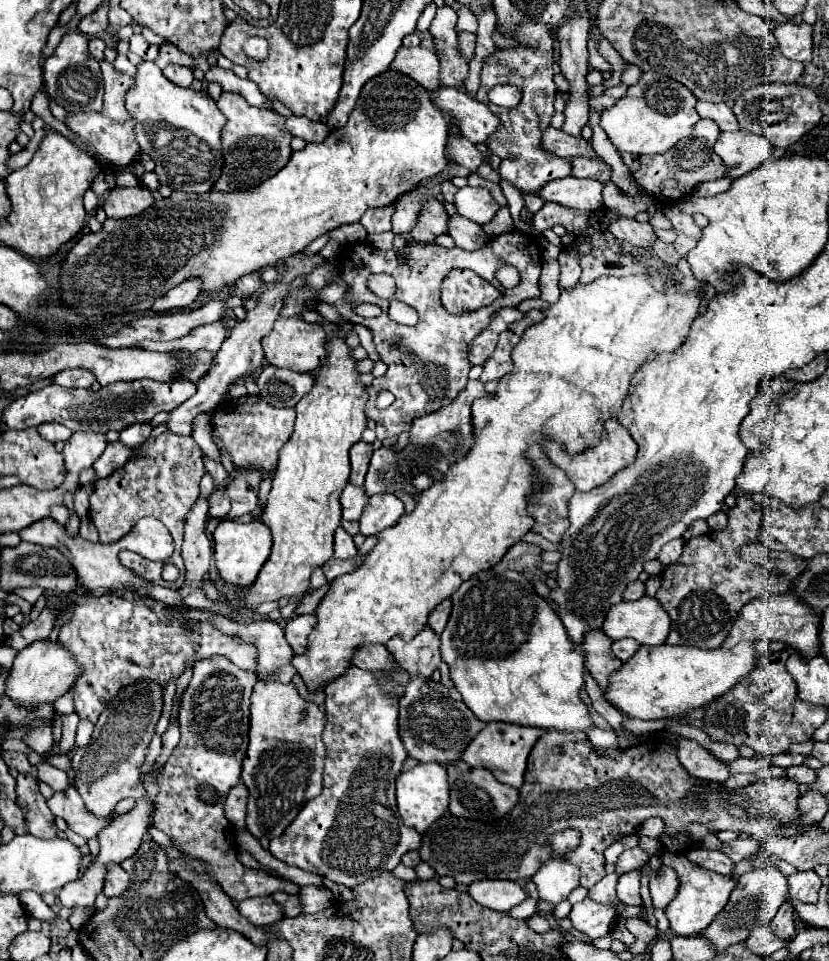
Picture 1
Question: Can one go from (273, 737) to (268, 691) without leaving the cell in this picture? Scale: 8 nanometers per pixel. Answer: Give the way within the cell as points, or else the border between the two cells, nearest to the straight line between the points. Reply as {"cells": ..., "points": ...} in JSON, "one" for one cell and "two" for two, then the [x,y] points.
{"cells":"one","points":[[275,731]]}

